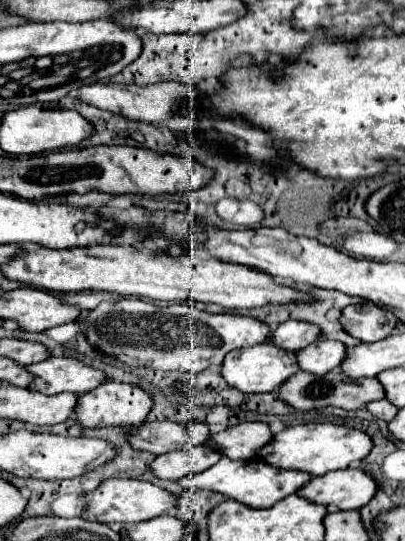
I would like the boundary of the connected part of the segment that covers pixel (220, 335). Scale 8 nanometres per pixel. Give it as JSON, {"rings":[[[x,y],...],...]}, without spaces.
{"rings":[[[134,297],[120,299],[116,303],[102,301],[96,309],[86,311],[80,319],[84,321],[82,333],[94,349],[112,355],[130,367],[148,367],[160,371],[198,373],[204,369],[220,369],[228,351],[260,345],[270,335],[270,329],[254,317],[208,313],[186,303],[170,303],[160,307]]]}

